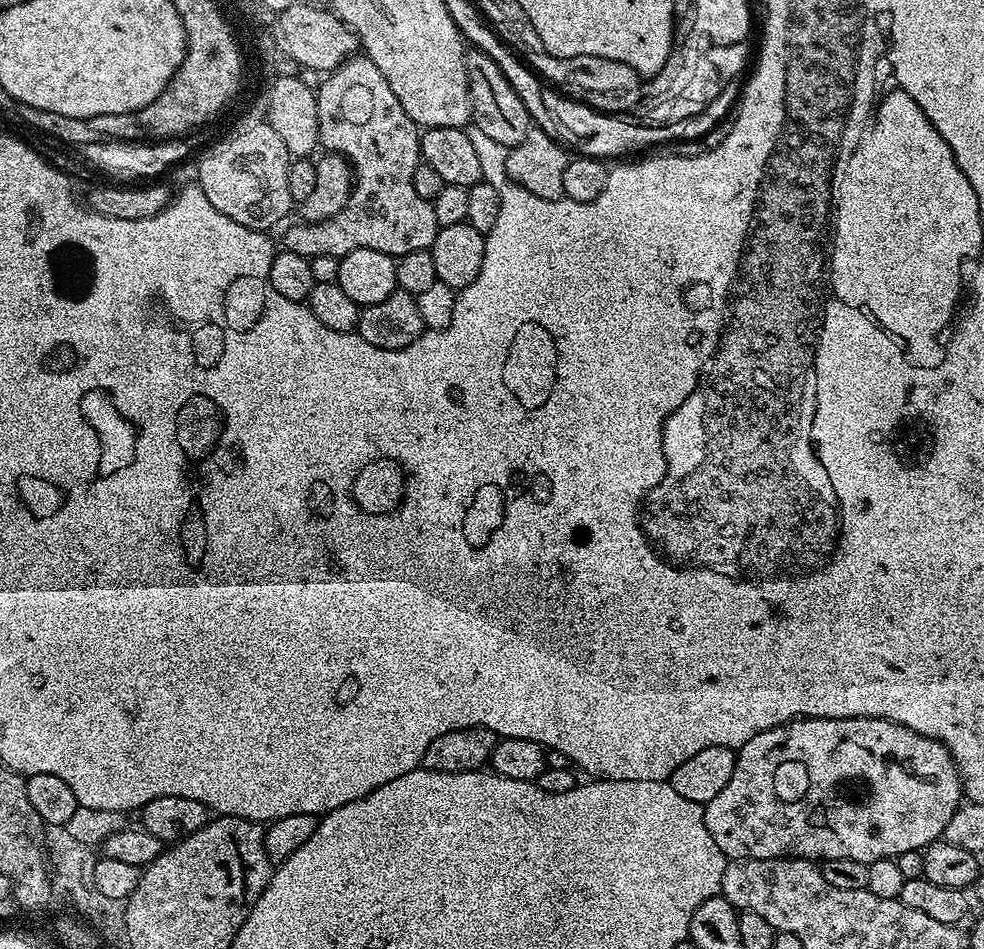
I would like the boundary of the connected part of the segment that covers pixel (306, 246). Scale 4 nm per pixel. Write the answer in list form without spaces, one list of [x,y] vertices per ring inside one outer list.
[[[363,54],[344,61],[339,68],[327,73],[315,89],[318,102],[318,134],[320,148],[347,158],[354,169],[354,183],[348,201],[338,214],[328,220],[299,222],[284,232],[284,248],[296,256],[345,256],[350,250],[378,250],[382,254],[399,258],[414,250],[431,249],[441,226],[434,218],[432,202],[414,190],[414,170],[422,163],[420,155],[421,129],[402,110],[402,102],[394,98],[390,82],[382,78],[382,70]]]

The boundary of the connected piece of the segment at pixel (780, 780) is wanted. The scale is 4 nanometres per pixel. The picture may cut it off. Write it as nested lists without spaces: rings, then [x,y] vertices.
[[[851,716],[850,718],[797,718],[788,721],[786,724],[779,724],[777,728],[771,728],[765,732],[754,734],[754,738],[750,738],[750,742],[746,742],[736,752],[736,765],[734,766],[734,774],[730,774],[730,782],[726,782],[726,786],[718,794],[714,794],[714,798],[708,804],[704,805],[704,825],[706,830],[710,830],[710,838],[714,838],[714,842],[718,842],[718,850],[722,850],[722,854],[729,861],[733,860],[779,860],[781,858],[795,858],[797,860],[811,860],[813,862],[823,862],[830,858],[854,858],[858,862],[870,865],[876,860],[891,860],[907,852],[918,852],[928,847],[929,844],[941,839],[946,830],[946,822],[950,822],[950,818],[954,818],[954,810],[958,810],[962,803],[962,789],[960,787],[960,772],[956,768],[956,763],[952,761],[952,756],[947,748],[943,748],[936,740],[926,738],[922,734],[918,734],[914,730],[910,730],[901,724],[895,724],[889,720],[883,720],[877,716]]]

